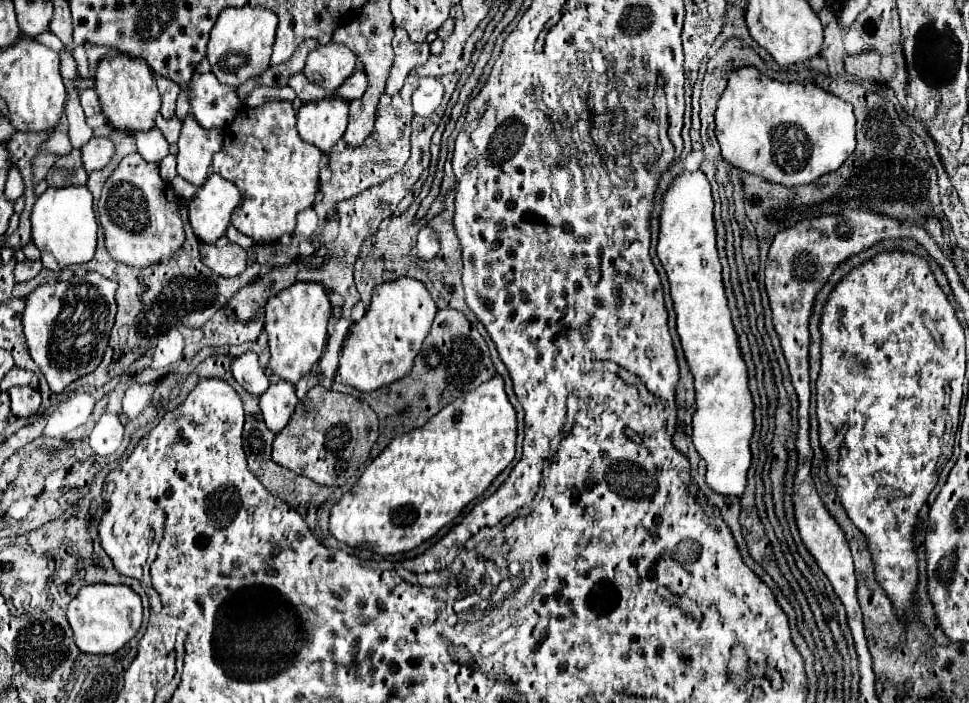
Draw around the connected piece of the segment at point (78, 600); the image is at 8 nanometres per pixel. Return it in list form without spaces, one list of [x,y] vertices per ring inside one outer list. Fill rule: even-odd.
[[[90,584],[84,586],[66,610],[68,624],[74,632],[76,646],[86,654],[114,654],[120,650],[142,624],[140,596],[122,584]]]

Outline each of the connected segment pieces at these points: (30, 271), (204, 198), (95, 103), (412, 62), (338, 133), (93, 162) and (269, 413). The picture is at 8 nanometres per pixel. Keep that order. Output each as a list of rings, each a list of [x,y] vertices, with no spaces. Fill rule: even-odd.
[[[22,260],[22,262],[16,264],[16,270],[14,270],[16,282],[32,280],[40,270],[42,270],[42,262],[40,262],[40,260],[36,260],[36,262],[32,262],[32,260]]]
[[[210,174],[188,204],[188,220],[194,234],[202,242],[216,242],[216,238],[224,236],[240,198],[240,190],[234,182]]]
[[[86,88],[80,92],[80,104],[86,112],[86,116],[92,116],[92,114],[98,114],[102,110],[100,106],[100,100],[98,100],[98,94],[94,88]]]
[[[396,28],[396,36],[392,40],[392,46],[394,46],[396,58],[394,58],[394,64],[390,68],[390,76],[386,82],[386,92],[390,96],[400,92],[408,72],[416,66],[426,64],[426,60],[430,56],[430,44],[428,42],[420,42],[420,44],[412,42],[404,28]]]
[[[338,96],[304,102],[298,110],[300,136],[328,154],[346,132],[348,102]]]
[[[90,138],[82,148],[82,162],[88,172],[104,168],[114,154],[114,142],[110,138]]]
[[[272,380],[268,390],[260,396],[260,410],[262,410],[266,426],[272,432],[280,432],[288,424],[288,418],[292,416],[296,402],[298,398],[290,382]]]

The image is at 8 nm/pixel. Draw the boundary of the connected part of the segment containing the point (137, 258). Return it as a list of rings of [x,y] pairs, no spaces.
[[[138,152],[128,154],[104,184],[98,216],[106,234],[106,248],[118,262],[144,268],[172,256],[184,242],[180,198],[158,174],[158,164],[146,162]]]

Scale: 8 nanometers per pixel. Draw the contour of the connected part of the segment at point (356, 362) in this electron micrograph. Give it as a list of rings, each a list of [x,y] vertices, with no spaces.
[[[400,278],[376,286],[372,290],[372,302],[360,322],[352,324],[340,354],[338,374],[346,386],[354,386],[362,392],[372,392],[380,386],[388,386],[402,374],[408,374],[412,362],[428,336],[438,308],[416,278]]]

